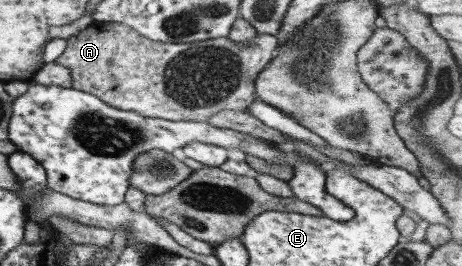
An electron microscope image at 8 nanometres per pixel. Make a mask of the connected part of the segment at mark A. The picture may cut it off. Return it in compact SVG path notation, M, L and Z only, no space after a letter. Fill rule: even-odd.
M94 20L65 41L64 51L53 61L70 71L68 86L93 94L115 109L171 121L206 121L221 110L246 110L257 99L253 85L256 75L274 57L277 48L277 38L271 34L255 34L242 42L234 42L226 36L196 42L163 43L151 41L120 23Z

